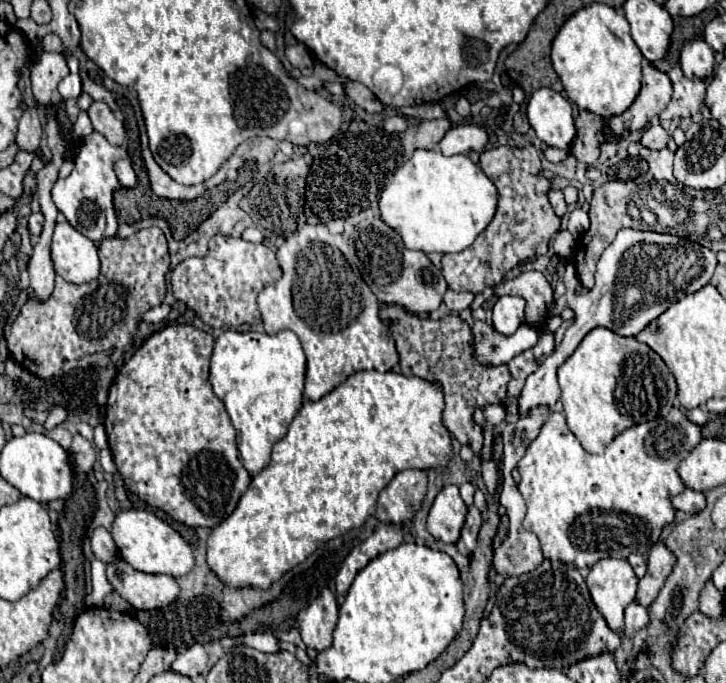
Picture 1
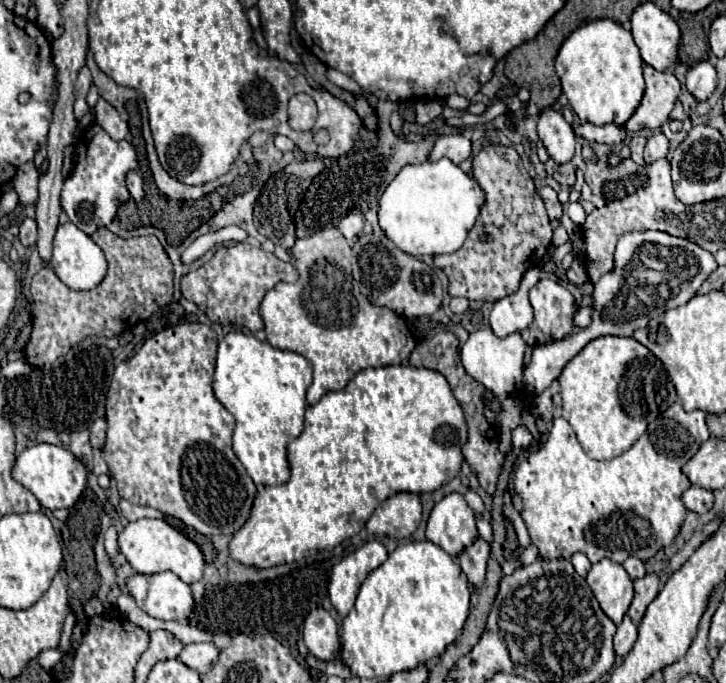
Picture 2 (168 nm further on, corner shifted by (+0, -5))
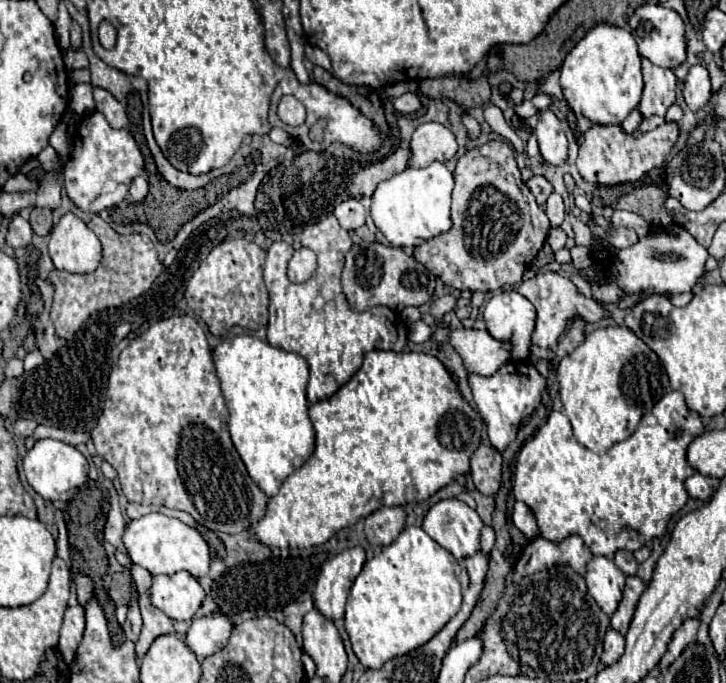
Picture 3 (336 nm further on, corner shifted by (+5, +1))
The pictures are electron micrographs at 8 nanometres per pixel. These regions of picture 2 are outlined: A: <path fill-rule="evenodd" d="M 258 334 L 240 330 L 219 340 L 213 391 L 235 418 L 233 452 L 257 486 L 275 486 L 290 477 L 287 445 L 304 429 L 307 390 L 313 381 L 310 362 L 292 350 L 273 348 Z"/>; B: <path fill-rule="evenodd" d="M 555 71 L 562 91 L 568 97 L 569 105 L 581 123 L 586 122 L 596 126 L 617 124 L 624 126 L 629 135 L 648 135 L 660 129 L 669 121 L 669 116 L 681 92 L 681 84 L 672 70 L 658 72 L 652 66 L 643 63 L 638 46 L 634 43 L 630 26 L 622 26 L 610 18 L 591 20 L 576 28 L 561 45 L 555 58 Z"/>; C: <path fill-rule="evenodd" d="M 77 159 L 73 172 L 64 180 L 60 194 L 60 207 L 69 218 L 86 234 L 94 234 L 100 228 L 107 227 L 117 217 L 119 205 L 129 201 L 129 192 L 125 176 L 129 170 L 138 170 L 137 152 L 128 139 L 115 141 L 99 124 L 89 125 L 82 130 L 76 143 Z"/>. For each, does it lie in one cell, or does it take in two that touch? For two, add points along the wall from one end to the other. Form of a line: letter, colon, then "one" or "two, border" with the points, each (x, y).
A: one
B: two, border (644, 64), (642, 66), (644, 89), (641, 100), (624, 125)
C: one

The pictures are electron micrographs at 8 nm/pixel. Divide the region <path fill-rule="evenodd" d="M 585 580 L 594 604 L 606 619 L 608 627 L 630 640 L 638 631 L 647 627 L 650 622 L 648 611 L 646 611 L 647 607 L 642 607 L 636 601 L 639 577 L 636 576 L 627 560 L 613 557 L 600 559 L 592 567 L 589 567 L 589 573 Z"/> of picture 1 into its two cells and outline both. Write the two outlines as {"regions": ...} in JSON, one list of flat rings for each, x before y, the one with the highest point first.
{"regions":[[[613,557,600,559,589,567,585,578,588,591,608,627,621,632,624,610,636,600,639,577,627,560]],[[632,601,624,610,624,625,621,630,622,637,632,640,634,635,647,627,650,622,647,607,642,607,637,601]]]}

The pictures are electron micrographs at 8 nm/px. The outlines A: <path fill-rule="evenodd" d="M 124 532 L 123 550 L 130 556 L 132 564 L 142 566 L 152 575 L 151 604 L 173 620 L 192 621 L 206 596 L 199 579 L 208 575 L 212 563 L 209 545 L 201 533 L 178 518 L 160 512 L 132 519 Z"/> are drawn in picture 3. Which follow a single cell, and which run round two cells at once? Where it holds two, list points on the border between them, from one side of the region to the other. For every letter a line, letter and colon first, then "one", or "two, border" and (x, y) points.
A: two, border (152, 575), (172, 574), (185, 569), (198, 579)

